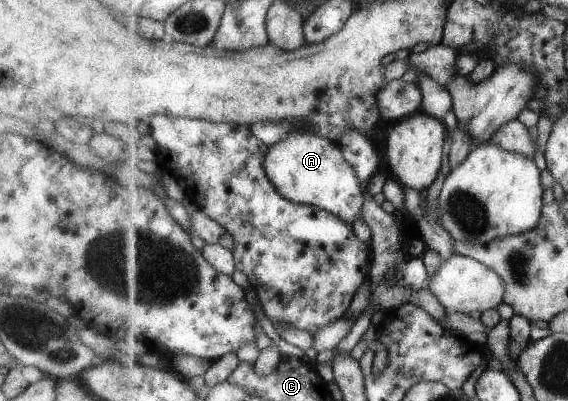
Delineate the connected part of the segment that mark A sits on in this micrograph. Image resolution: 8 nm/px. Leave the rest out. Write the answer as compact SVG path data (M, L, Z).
M293 130L269 146L266 170L281 195L292 202L330 211L353 225L362 213L366 199L358 172L345 159L341 146L326 137Z

